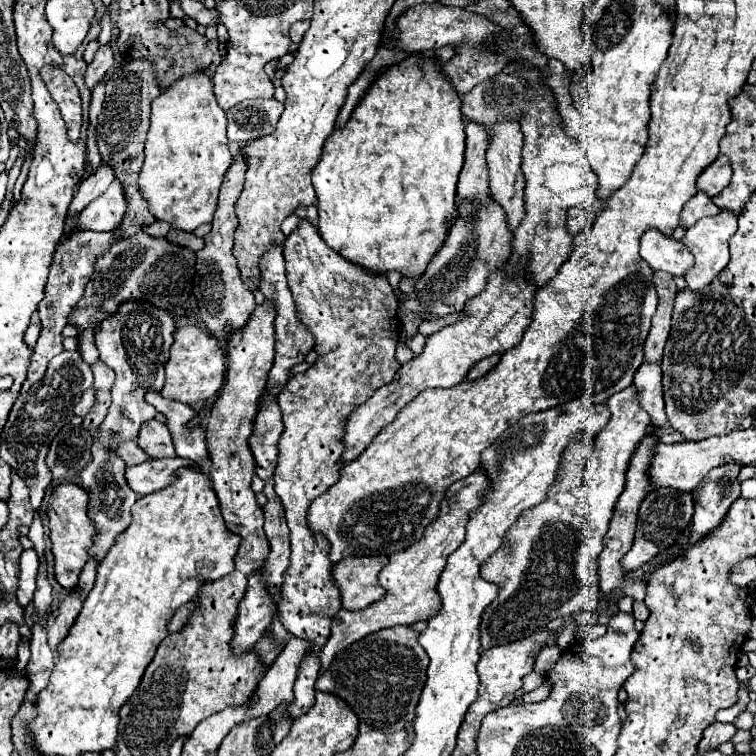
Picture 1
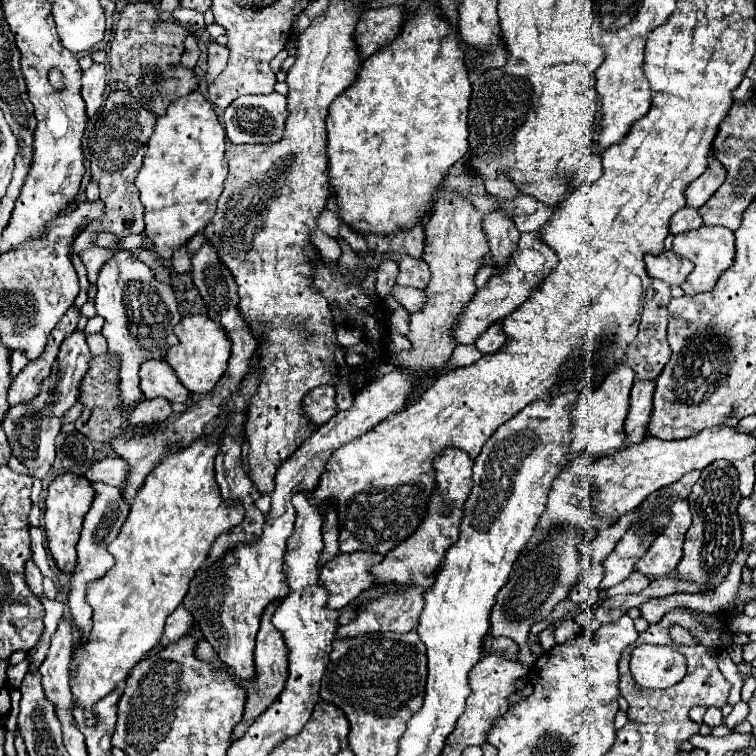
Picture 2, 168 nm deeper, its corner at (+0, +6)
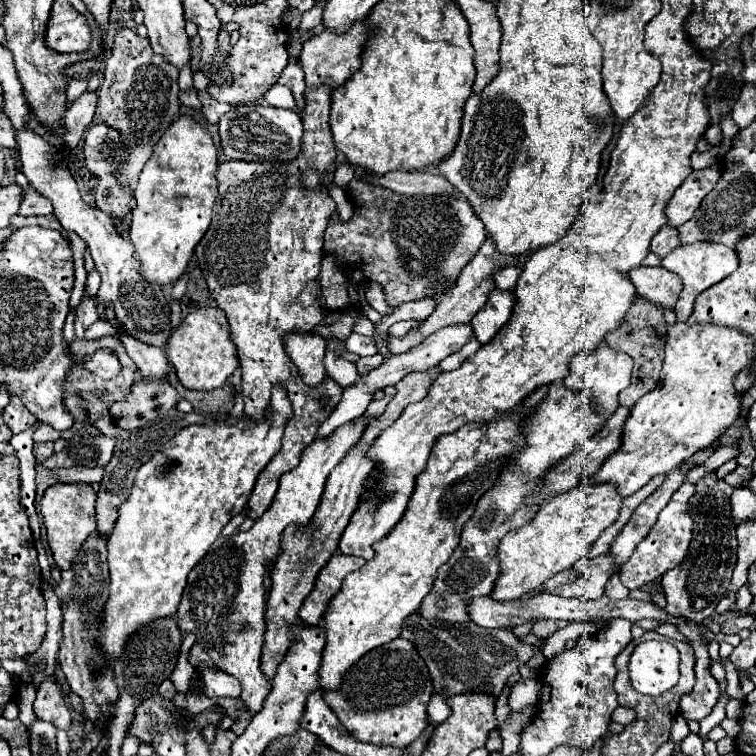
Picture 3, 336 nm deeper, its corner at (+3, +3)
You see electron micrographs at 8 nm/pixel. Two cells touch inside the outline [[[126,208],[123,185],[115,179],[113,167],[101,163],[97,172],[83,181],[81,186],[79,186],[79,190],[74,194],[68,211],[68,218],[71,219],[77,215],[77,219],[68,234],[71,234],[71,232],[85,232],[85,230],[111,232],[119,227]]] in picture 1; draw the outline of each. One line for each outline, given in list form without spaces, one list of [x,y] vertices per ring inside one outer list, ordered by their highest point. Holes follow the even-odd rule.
[[[101,163],[97,172],[83,181],[81,186],[79,186],[79,190],[74,194],[68,211],[68,218],[71,219],[75,215],[80,214],[81,210],[86,209],[87,205],[90,205],[90,202],[104,194],[113,180],[116,180],[113,167]]]
[[[113,180],[104,194],[90,202],[86,209],[81,210],[68,234],[85,232],[85,230],[111,232],[119,227],[126,208],[123,185],[117,180]]]

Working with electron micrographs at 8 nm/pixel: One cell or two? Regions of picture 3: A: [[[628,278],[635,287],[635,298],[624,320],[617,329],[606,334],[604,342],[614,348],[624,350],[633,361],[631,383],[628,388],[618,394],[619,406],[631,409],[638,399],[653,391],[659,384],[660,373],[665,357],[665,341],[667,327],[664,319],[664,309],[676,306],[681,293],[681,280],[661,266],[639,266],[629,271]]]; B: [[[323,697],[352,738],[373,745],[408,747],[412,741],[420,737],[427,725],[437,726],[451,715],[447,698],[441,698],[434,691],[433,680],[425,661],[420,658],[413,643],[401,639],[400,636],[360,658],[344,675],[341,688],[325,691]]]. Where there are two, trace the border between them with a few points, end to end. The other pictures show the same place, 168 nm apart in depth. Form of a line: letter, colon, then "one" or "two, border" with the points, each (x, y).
A: two, border (637, 298), (649, 301), (662, 310)
B: two, border (435, 692), (430, 697), (426, 707), (429, 723)

